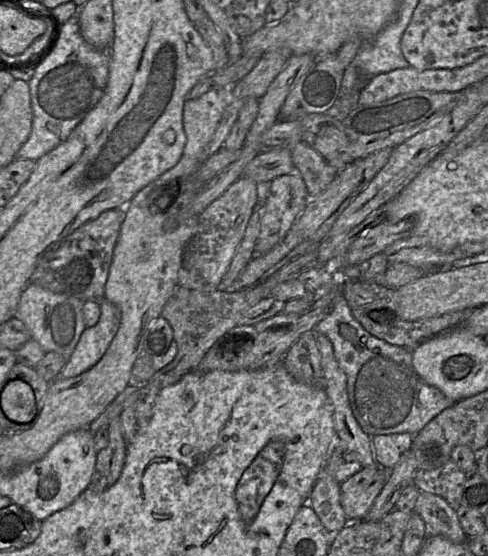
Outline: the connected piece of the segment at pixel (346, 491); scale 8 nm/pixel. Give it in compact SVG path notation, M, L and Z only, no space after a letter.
M380 466L362 467L340 484L341 505L349 521L362 520L382 491L389 471Z

